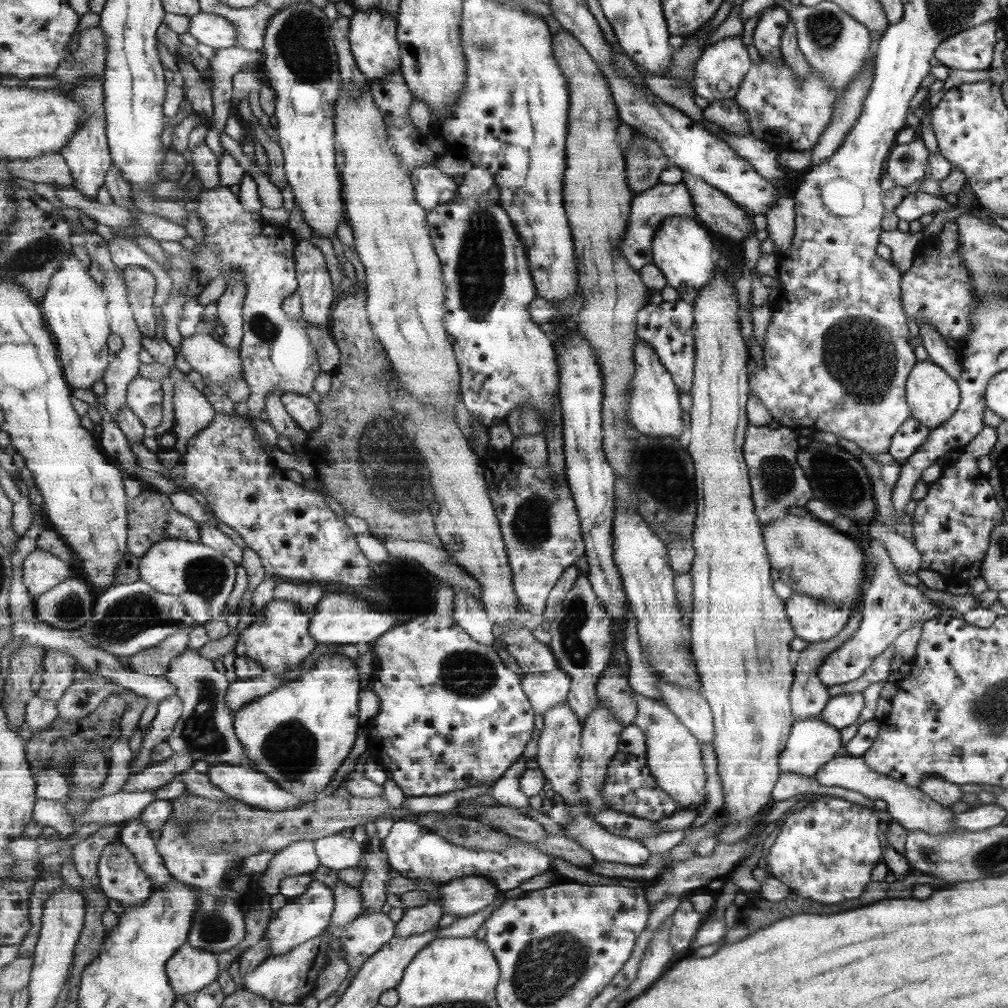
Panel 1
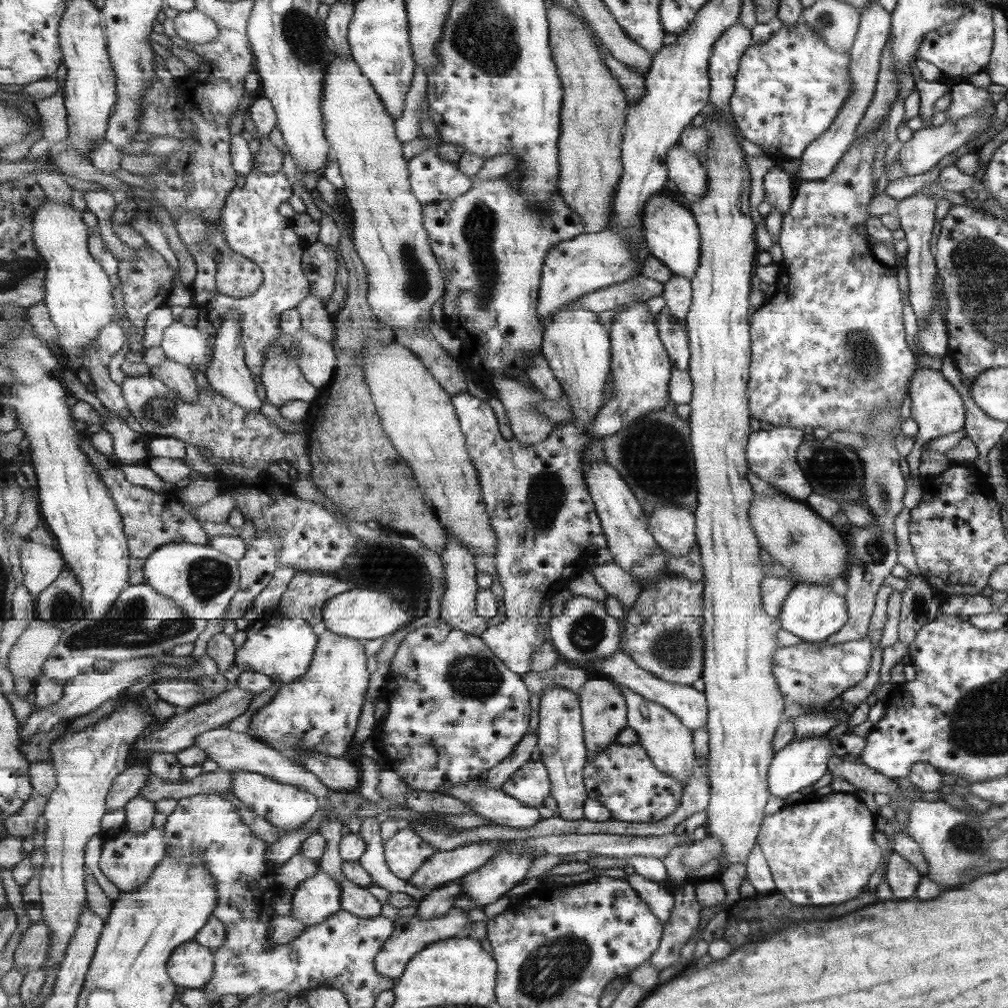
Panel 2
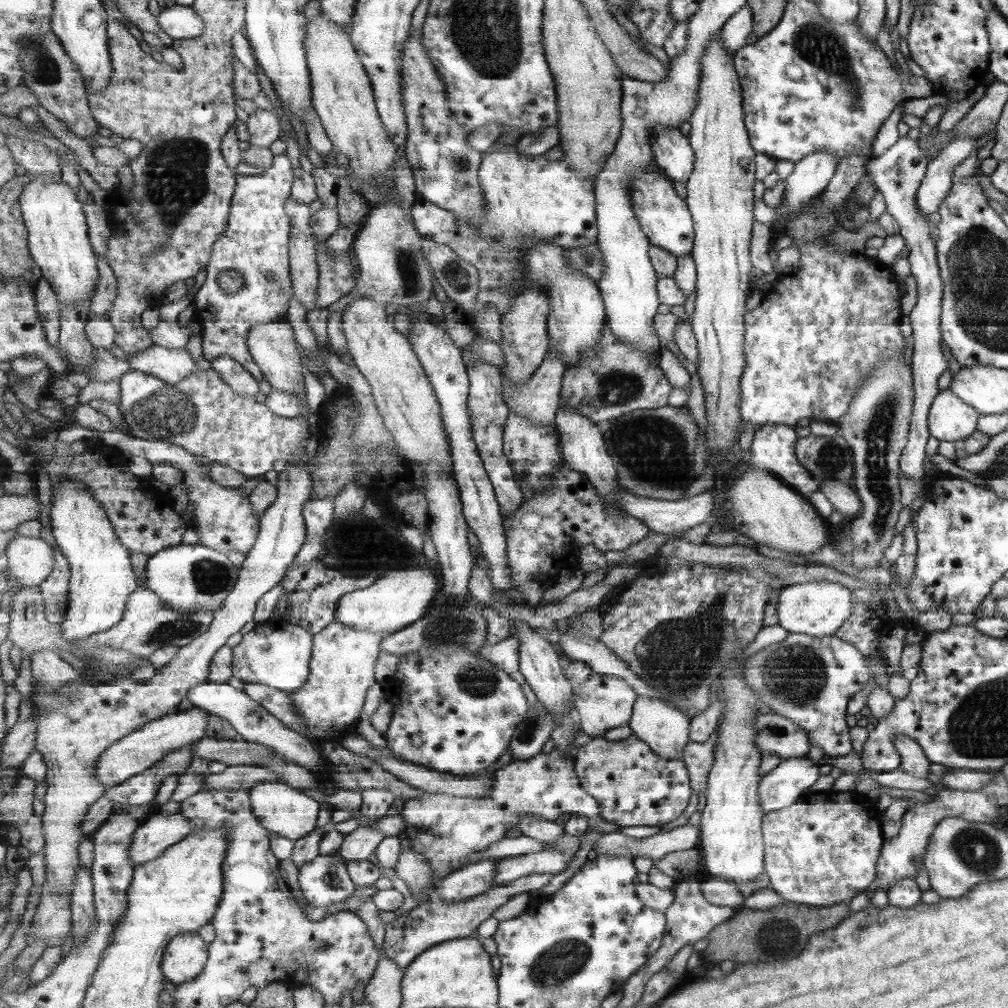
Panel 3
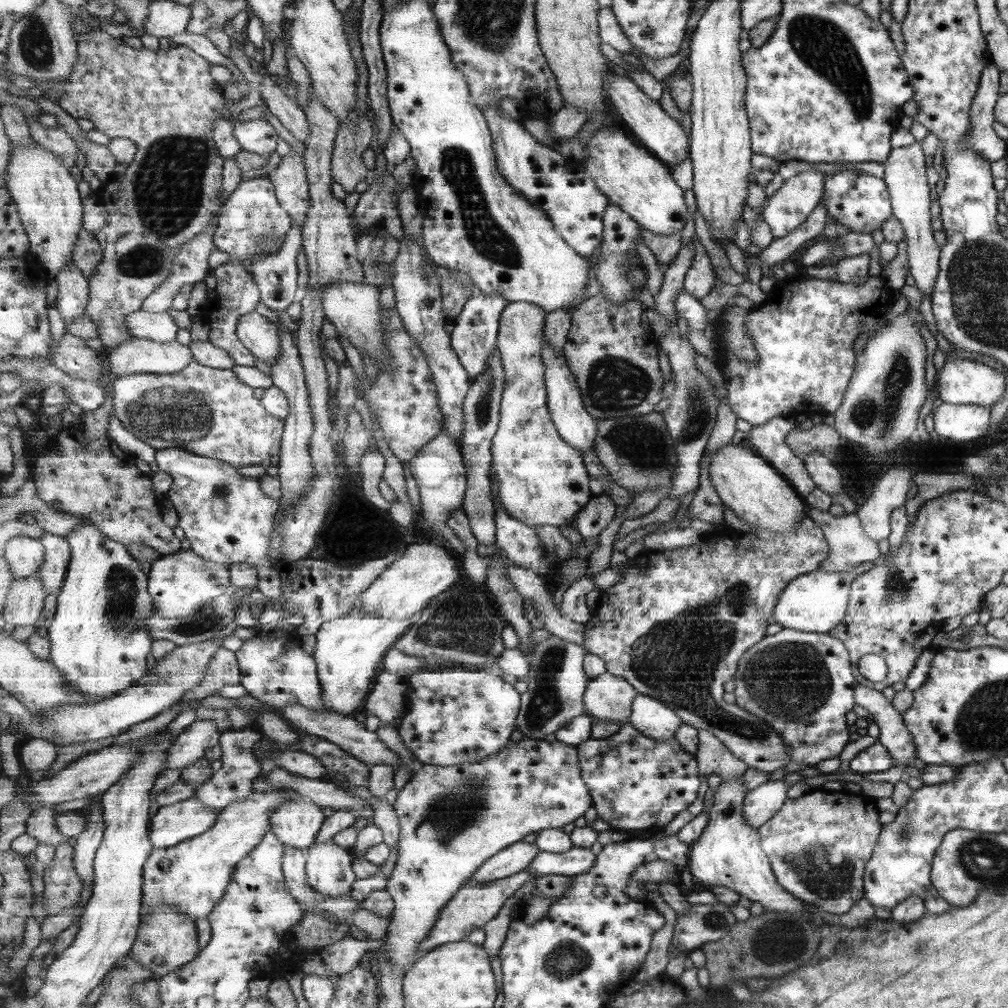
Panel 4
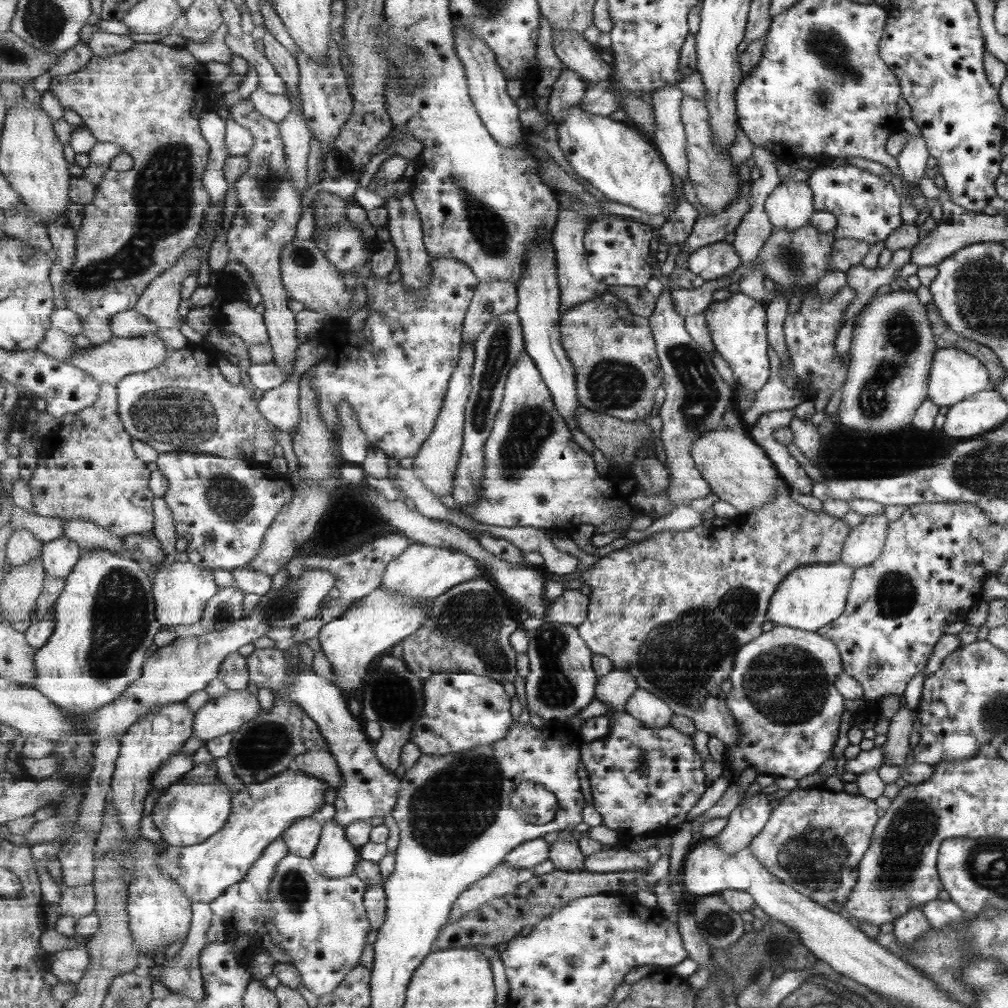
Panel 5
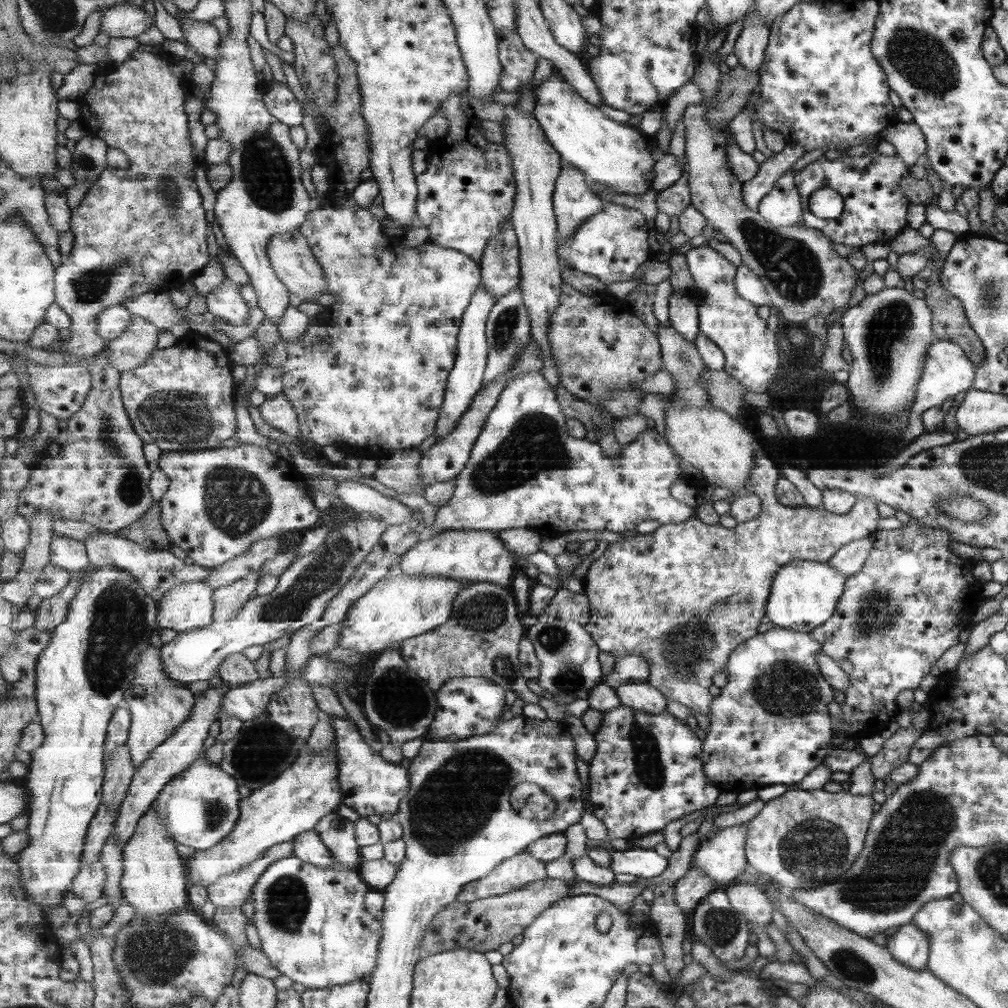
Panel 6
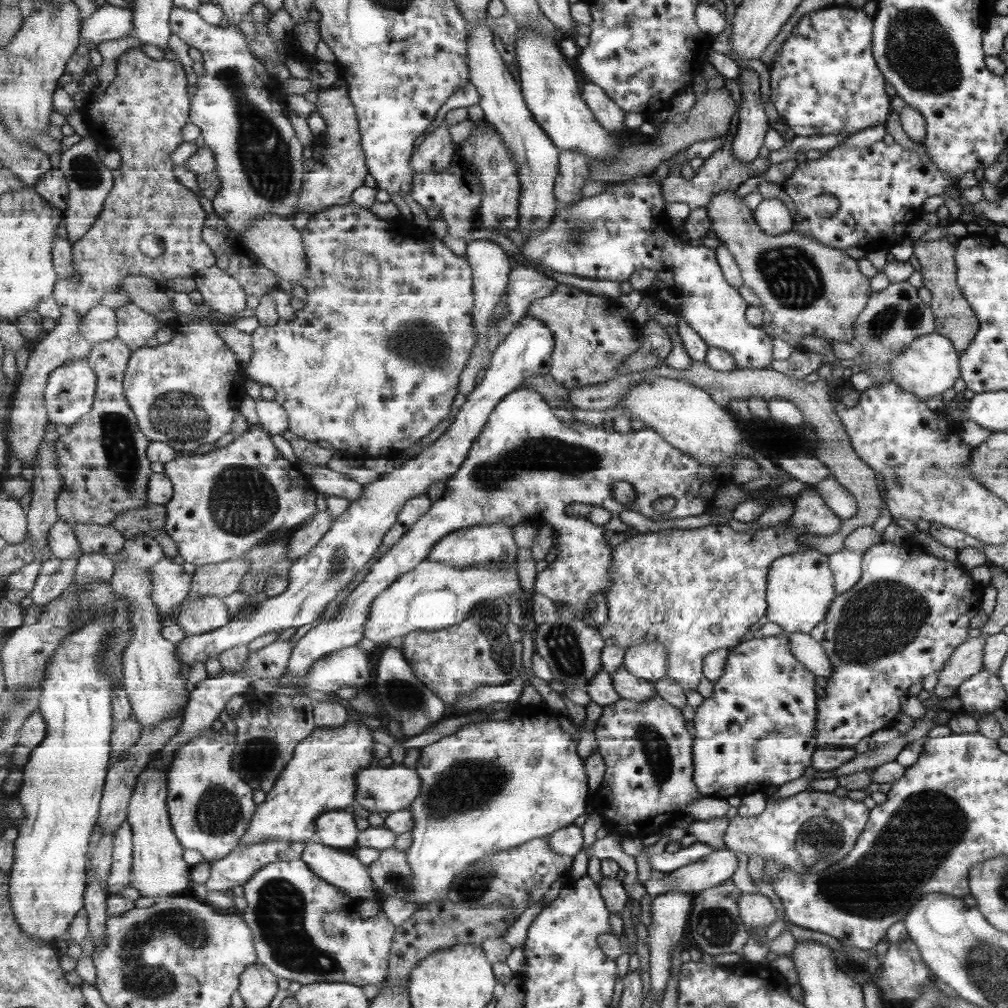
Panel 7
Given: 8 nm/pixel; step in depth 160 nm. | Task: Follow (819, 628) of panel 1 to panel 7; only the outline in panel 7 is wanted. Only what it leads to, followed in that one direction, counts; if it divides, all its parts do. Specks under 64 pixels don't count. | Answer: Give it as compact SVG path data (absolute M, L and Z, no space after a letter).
M811 548L775 559L766 578L766 614L768 621L781 627L783 633L809 634L826 618L835 595L833 573L828 556Z

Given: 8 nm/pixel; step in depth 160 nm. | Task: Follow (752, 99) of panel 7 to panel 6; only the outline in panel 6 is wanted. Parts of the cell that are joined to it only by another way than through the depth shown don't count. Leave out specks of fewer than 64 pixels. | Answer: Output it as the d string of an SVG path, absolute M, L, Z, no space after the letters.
M757 13L745 16L743 28L736 40L733 53L737 56L739 64L745 66L749 72L759 74L761 59L768 43L769 27Z

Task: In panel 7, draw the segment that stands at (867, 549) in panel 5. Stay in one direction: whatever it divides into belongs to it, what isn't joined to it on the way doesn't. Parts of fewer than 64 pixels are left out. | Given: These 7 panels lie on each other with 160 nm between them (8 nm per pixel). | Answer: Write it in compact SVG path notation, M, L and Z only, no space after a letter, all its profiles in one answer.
M847 548L829 554L827 560L834 577L835 595L851 589L856 580L859 580L861 559L861 554Z

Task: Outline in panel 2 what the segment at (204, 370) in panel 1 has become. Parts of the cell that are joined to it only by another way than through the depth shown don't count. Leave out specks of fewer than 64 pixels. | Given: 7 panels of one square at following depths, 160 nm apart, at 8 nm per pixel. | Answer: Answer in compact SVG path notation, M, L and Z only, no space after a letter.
M175 321L164 330L161 346L167 359L200 365L215 359L214 350L209 348L209 336L195 326L185 326Z

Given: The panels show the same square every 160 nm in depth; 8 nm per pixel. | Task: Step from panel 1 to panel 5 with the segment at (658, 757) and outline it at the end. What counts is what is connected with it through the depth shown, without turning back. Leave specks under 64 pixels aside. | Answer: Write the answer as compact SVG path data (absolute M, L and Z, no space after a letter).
M639 688L627 703L626 711L642 722L645 728L665 728L671 725L674 712L666 700Z

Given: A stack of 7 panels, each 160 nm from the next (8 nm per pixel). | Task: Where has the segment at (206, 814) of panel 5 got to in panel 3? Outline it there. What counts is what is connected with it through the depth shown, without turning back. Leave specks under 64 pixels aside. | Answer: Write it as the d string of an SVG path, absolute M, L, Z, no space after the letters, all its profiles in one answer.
M153 811L137 828L128 848L128 856L138 867L163 856L170 846L183 841L191 833L191 819L180 813L164 816Z

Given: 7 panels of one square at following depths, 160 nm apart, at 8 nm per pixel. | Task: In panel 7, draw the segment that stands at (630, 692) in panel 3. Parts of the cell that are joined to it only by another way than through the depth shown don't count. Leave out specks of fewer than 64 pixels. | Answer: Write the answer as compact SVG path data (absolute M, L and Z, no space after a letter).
M646 640L626 650L624 667L639 678L656 683L668 676L669 657L666 646Z

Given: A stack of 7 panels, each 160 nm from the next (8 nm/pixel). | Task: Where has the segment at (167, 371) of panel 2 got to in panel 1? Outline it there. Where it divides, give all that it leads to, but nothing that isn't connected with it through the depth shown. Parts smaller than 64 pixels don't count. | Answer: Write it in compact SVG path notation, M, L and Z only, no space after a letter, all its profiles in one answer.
M189 382L174 388L174 425L172 433L178 438L176 446L184 455L188 442L206 430L216 416L211 402Z

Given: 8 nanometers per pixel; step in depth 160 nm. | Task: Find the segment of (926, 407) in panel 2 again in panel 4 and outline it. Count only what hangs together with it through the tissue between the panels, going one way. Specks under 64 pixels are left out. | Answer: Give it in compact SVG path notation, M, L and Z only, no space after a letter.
M942 403L933 410L933 426L935 434L939 436L940 440L949 438L954 444L970 442L977 437L981 437L988 429L990 418L991 410L987 407L977 405L953 405Z

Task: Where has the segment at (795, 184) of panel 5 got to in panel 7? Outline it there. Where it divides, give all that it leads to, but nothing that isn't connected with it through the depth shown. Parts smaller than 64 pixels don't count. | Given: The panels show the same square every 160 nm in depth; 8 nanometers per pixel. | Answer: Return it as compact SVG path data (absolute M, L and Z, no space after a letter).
M762 199L754 211L755 218L768 235L777 236L792 227L789 210L780 199Z

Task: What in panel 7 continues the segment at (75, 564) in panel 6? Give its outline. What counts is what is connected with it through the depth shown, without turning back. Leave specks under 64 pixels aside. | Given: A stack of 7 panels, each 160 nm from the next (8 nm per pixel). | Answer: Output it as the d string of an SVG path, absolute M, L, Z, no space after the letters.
M65 520L57 521L50 530L48 546L52 551L53 559L59 561L79 559L83 549L71 523Z

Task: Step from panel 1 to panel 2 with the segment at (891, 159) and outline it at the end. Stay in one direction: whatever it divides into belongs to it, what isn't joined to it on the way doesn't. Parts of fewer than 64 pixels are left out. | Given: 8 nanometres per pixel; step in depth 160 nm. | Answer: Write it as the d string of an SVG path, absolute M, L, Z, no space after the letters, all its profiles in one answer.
M999 93L992 95L990 106L980 108L980 110L976 110L976 112L972 112L972 114L956 120L956 122L945 120L942 124L939 124L939 126L932 126L931 128L922 126L919 130L915 131L907 142L900 144L898 155L896 156L901 170L904 172L904 176L913 176L927 172L940 158L943 158L945 154L950 154L959 148L959 146L965 144L966 140L973 133L982 132L990 116L994 115L994 105L999 98L1001 98L1001 94Z

